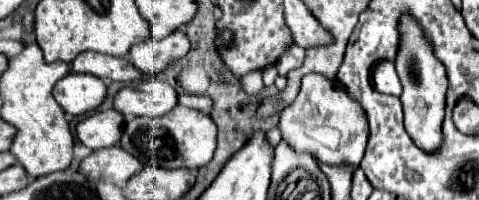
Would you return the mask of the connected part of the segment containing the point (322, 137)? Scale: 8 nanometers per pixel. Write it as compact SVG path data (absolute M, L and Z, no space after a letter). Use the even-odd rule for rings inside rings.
M309 73L301 79L299 95L283 109L279 127L283 131L283 139L287 139L293 149L305 151L327 165L351 163L353 167L359 167L369 135L365 109L361 109L349 93L337 85L337 81L325 79L319 73Z

